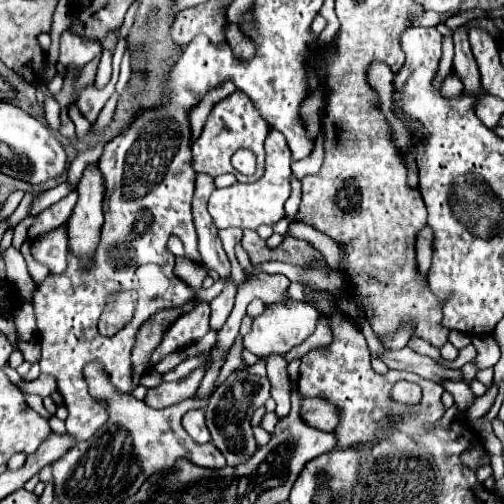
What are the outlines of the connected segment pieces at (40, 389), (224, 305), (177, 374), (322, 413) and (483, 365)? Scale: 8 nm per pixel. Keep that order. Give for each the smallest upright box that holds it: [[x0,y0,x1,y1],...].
[[17,375,57,397],[209,285,235,329],[162,356,205,382],[301,397,339,431],[473,335,499,369]]

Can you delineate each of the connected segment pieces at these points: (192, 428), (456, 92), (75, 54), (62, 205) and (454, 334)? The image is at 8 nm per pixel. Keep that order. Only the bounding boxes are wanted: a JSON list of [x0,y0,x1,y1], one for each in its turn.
[[183,409,211,443],[441,73,463,99],[60,32,101,68],[27,191,77,237],[448,330,471,350]]

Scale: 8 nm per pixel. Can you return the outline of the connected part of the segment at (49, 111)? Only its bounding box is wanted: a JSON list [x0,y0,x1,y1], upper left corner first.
[45,97,61,131]

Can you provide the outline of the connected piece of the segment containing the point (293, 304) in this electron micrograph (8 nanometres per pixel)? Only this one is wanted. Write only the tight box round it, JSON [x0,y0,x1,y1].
[243,299,319,357]

